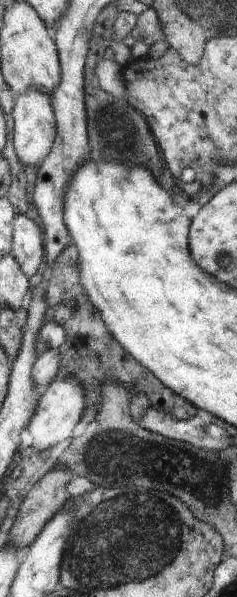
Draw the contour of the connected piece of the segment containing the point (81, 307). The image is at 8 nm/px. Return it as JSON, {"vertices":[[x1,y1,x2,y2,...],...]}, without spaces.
{"vertices":[[72,243,54,259,50,270,46,271,47,282,44,290,46,312,43,325,54,321,63,327,66,335,63,345,57,348,60,362,56,378,72,377,78,381,84,393,84,404,89,406,89,404,95,405,96,402,97,412,102,404,102,387,110,379,111,383,120,385,131,398,133,395,145,394,151,401,149,408,153,408,175,421,189,421,196,416,195,406,163,387,163,384,150,371,141,367,109,335,99,312,84,296,79,283,79,272,78,251]]}

